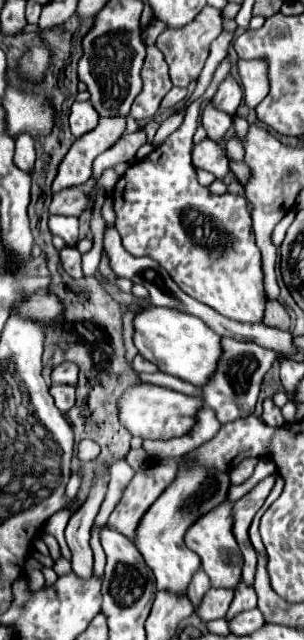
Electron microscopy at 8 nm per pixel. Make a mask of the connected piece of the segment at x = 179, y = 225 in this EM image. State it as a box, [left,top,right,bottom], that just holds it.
[113,101,267,323]

